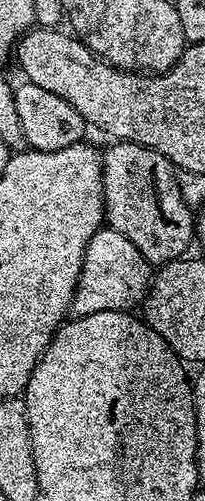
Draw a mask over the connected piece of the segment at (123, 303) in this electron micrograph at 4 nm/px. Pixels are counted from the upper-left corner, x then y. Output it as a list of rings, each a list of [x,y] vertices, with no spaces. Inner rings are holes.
[[[108,227],[98,229],[87,243],[83,255],[83,267],[79,271],[77,290],[73,296],[71,313],[73,317],[95,315],[99,311],[133,311],[144,302],[151,284],[149,260],[119,231]]]

